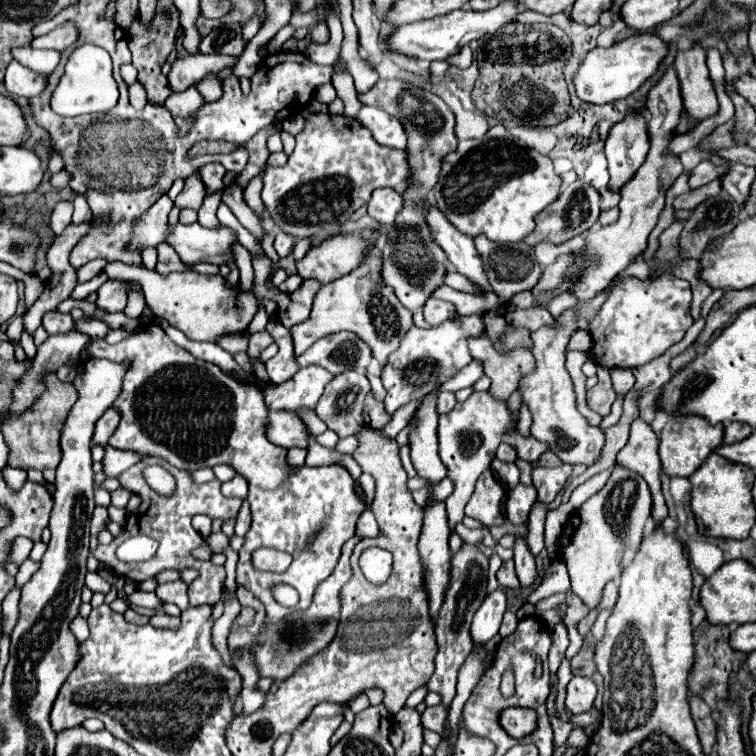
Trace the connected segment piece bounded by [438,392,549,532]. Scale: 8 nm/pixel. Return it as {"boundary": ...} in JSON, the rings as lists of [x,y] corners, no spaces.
{"boundary":[[[475,392],[475,396],[469,396],[469,400],[463,404],[457,404],[449,414],[440,415],[438,435],[439,456],[447,466],[447,476],[453,476],[455,482],[455,492],[445,500],[451,532],[455,532],[455,526],[465,516],[463,508],[473,492],[473,484],[477,476],[485,468],[489,468],[491,460],[495,458],[495,450],[501,442],[513,446],[517,450],[517,456],[527,462],[537,462],[541,454],[549,450],[549,444],[543,444],[533,436],[521,436],[517,430],[515,414],[507,408],[507,402],[495,398],[491,392]]]}

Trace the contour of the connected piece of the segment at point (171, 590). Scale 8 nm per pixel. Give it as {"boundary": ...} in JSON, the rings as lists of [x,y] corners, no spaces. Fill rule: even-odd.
{"boundary":[[[177,580],[177,582],[167,582],[157,586],[155,594],[163,600],[163,603],[174,603],[180,610],[185,610],[189,607],[189,599],[187,595],[187,586],[185,582]]]}

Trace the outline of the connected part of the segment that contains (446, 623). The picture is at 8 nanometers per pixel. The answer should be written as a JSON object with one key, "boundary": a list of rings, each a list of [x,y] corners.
{"boundary":[[[463,544],[461,552],[451,558],[451,586],[445,592],[445,604],[441,608],[441,616],[435,628],[437,636],[437,656],[435,656],[435,672],[427,682],[429,690],[435,690],[443,696],[443,704],[449,706],[455,696],[457,674],[463,662],[467,660],[469,652],[473,650],[473,642],[469,642],[469,624],[477,608],[485,598],[487,588],[487,574],[489,574],[489,560],[485,554],[477,550],[477,544]]]}

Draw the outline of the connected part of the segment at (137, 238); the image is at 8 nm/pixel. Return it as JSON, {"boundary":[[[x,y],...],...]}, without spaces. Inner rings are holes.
{"boundary":[[[163,194],[145,214],[135,218],[133,222],[133,238],[127,246],[129,252],[141,252],[145,248],[153,248],[165,240],[167,234],[167,216],[173,208],[173,200]]]}

